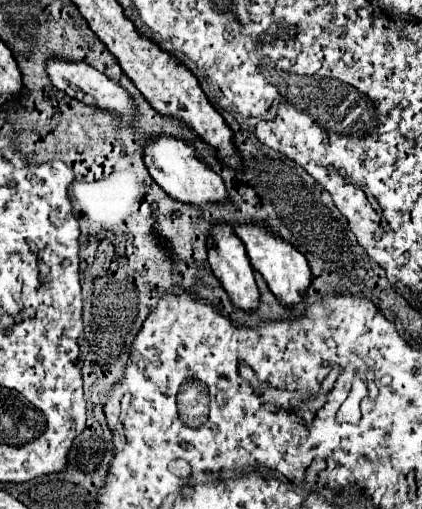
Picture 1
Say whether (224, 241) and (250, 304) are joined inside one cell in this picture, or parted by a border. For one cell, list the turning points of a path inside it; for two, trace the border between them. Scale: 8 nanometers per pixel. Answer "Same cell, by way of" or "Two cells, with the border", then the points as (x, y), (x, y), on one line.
Same cell, by way of (243, 279), (245, 295)

